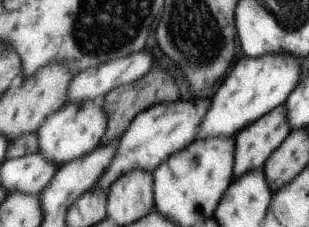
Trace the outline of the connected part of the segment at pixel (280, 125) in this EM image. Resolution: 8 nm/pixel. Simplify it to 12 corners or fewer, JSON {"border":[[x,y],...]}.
{"border":[[284,103],[234,138],[232,176],[262,169],[290,132]]}

